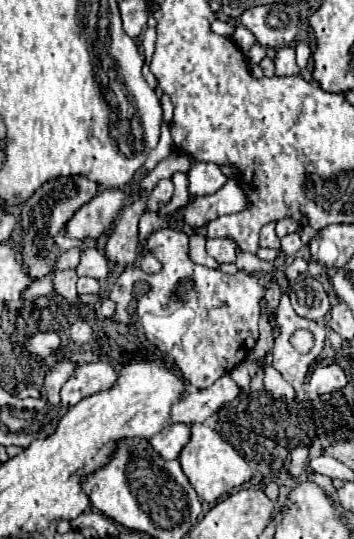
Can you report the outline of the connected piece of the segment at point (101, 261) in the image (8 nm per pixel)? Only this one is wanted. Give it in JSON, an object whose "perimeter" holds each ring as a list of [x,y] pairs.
{"perimeter":[[[86,249],[80,257],[80,265],[78,265],[76,273],[80,277],[86,275],[86,277],[94,277],[94,279],[104,279],[108,275],[108,259],[98,249]]]}

